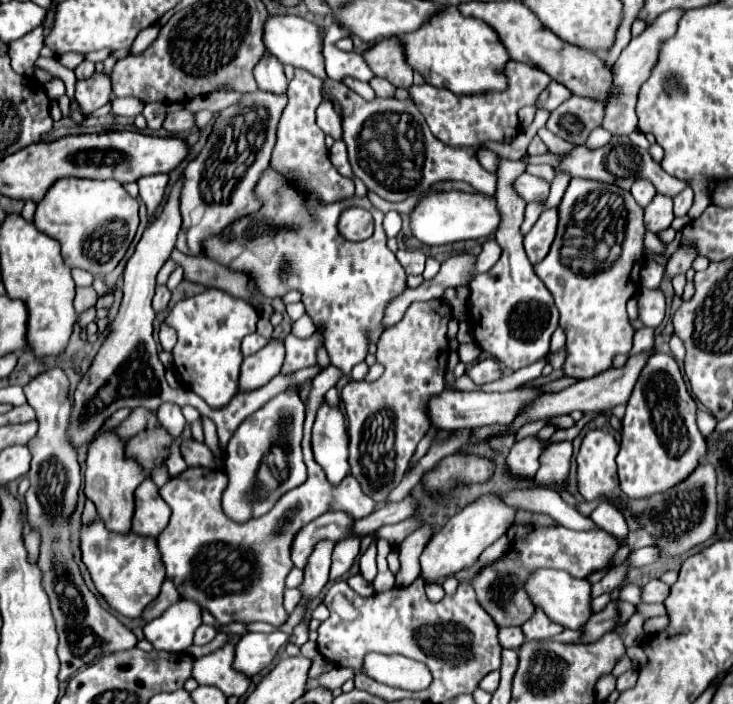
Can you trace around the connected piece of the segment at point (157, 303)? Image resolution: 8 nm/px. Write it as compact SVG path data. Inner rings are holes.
M158 286L156 288L156 296L154 296L154 302L152 302L152 308L156 314L164 312L170 304L170 290L166 286Z

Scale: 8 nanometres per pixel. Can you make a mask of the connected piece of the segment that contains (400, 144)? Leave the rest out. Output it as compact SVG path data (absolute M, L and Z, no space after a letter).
M326 80L324 98L330 100L328 90L340 102L344 120L344 142L348 146L348 160L354 176L358 176L368 190L390 202L402 202L408 196L426 192L432 184L442 180L462 180L482 194L496 194L496 174L484 170L476 158L474 148L452 148L432 136L424 116L412 100L376 98L372 102L358 96L342 82Z

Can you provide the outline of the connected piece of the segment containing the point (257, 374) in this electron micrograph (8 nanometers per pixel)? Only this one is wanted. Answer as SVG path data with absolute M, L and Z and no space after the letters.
M270 338L270 342L260 352L248 356L240 372L240 392L262 388L276 374L280 374L280 368L284 364L284 354L286 354L284 340Z

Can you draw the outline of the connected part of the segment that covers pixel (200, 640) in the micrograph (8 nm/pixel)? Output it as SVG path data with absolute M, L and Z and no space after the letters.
M202 624L202 626L198 626L198 630L196 630L194 644L208 644L214 636L216 636L216 628L214 628L214 626Z

